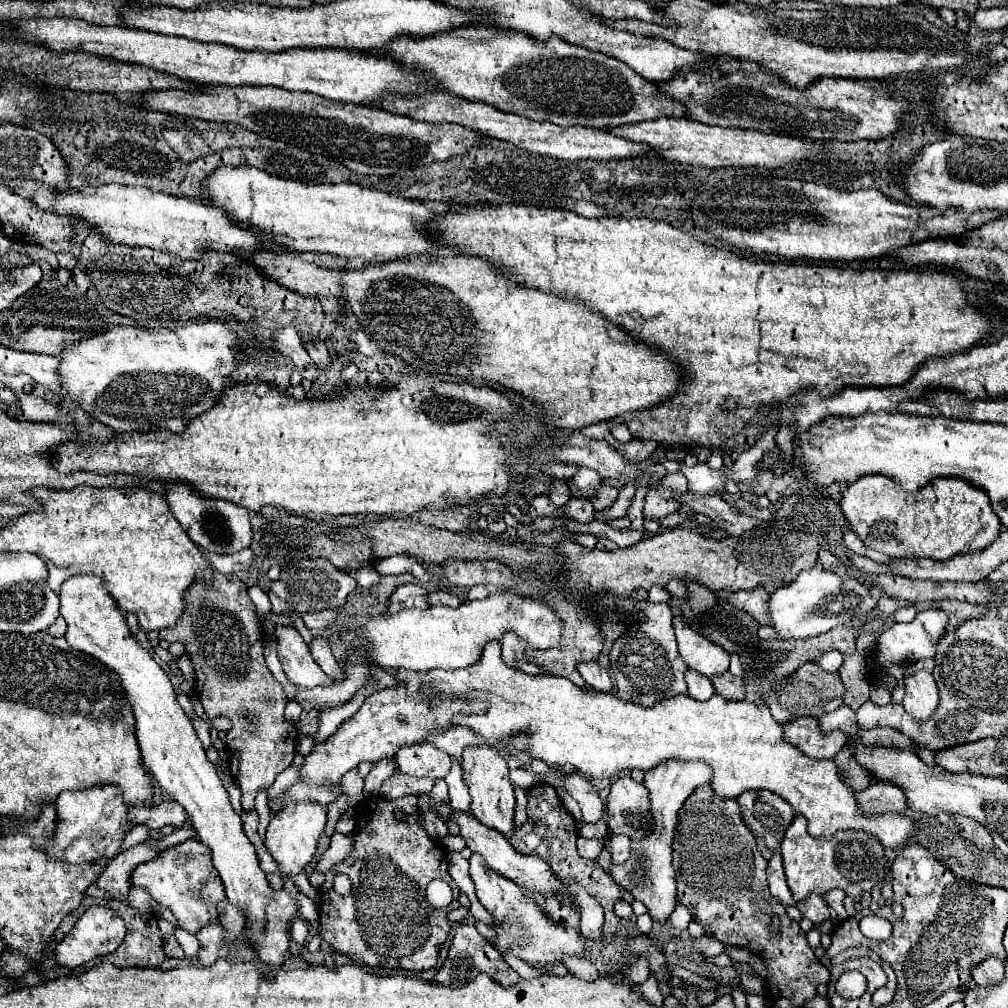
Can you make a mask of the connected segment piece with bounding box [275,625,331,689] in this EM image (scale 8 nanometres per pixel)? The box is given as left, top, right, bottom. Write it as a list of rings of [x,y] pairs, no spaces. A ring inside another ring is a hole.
[[[277,625],[275,637],[277,637],[277,653],[281,667],[291,683],[301,685],[305,689],[317,685],[331,685],[331,679],[313,661],[307,643],[293,627]]]

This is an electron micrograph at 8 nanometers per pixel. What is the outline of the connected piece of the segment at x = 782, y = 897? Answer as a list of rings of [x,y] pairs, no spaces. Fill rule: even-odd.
[[[775,851],[773,857],[769,859],[769,867],[767,867],[767,883],[769,883],[769,891],[771,895],[781,901],[783,905],[795,905],[795,899],[787,887],[787,879],[783,873],[783,861],[781,861],[781,853]]]

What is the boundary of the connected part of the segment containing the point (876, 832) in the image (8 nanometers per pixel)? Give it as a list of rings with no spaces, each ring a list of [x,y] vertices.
[[[493,643],[485,649],[483,659],[477,665],[445,671],[445,669],[431,669],[427,673],[417,671],[403,671],[403,669],[387,669],[397,679],[397,685],[405,685],[413,697],[429,695],[425,697],[427,703],[441,703],[445,699],[469,699],[469,701],[481,701],[487,705],[487,711],[483,715],[453,715],[451,725],[469,727],[477,735],[485,737],[485,741],[499,749],[501,755],[515,757],[515,751],[509,749],[511,737],[525,733],[527,735],[527,747],[523,753],[527,753],[531,759],[541,759],[547,765],[573,765],[579,773],[589,775],[593,779],[611,777],[621,771],[649,771],[669,759],[677,761],[689,761],[699,759],[705,761],[713,769],[713,777],[709,787],[719,797],[737,799],[745,791],[759,791],[767,789],[783,797],[795,813],[801,813],[807,819],[807,831],[813,837],[831,837],[833,833],[841,829],[863,829],[865,833],[877,837],[881,845],[895,849],[903,847],[911,841],[911,837],[917,835],[915,821],[909,817],[903,817],[899,813],[885,813],[885,815],[859,815],[857,813],[857,801],[855,791],[845,785],[845,781],[839,775],[839,769],[833,761],[815,761],[801,751],[797,751],[793,745],[789,745],[783,739],[783,725],[777,723],[769,707],[757,707],[747,701],[725,701],[719,695],[713,695],[709,701],[693,701],[689,695],[677,695],[667,701],[657,701],[653,707],[643,707],[631,701],[617,699],[613,693],[599,693],[589,689],[579,689],[565,677],[555,675],[527,675],[523,671],[511,669],[501,661],[501,645]]]

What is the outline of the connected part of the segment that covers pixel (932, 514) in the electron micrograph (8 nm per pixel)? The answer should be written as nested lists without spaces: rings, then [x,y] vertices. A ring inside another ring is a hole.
[[[865,475],[845,489],[841,511],[865,547],[889,557],[913,555],[943,561],[953,555],[975,553],[989,547],[999,537],[1001,527],[987,493],[957,477],[939,477],[917,493],[905,493],[885,475]]]

